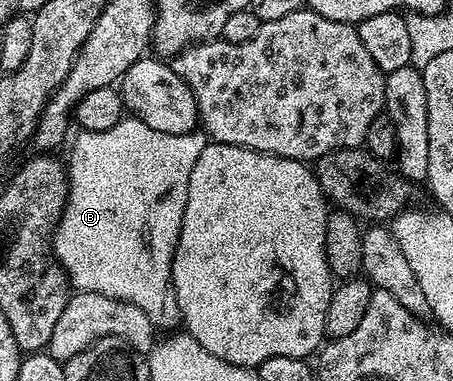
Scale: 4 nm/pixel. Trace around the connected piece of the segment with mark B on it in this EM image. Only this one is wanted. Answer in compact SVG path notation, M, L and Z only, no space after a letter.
M124 116L117 124L113 124L113 128L79 130L76 135L75 143L73 143L74 138L70 143L70 146L72 145L71 162L69 158L66 163L67 203L64 204L63 214L56 222L53 231L53 257L56 263L67 271L67 281L76 291L101 292L101 296L109 296L117 300L125 300L129 304L137 304L141 308L141 312L145 312L145 316L149 316L156 331L174 331L181 322L181 308L177 304L177 296L173 292L173 280L171 279L173 256L181 232L181 220L185 216L185 200L189 196L189 172L193 172L193 164L197 164L197 156L201 156L201 152L206 148L209 139L203 132L189 134L157 132L157 128L149 128L149 124L145 124L134 116Z

